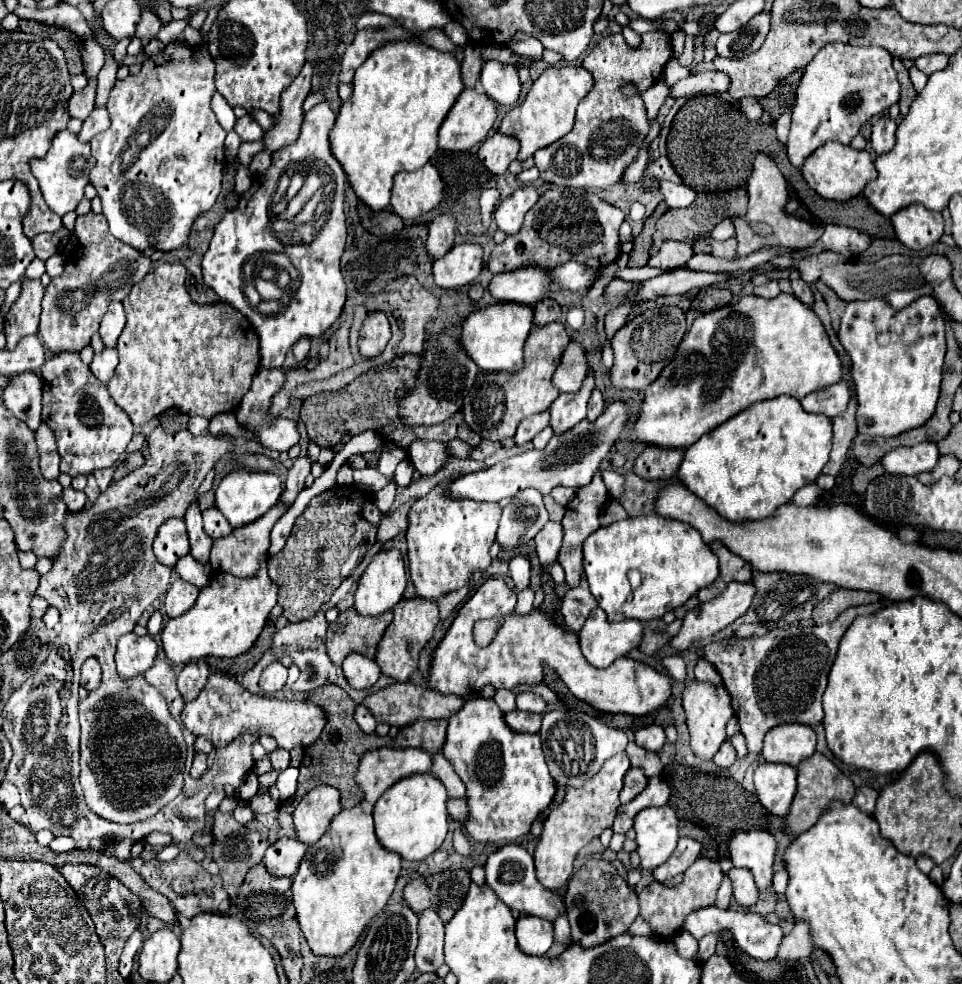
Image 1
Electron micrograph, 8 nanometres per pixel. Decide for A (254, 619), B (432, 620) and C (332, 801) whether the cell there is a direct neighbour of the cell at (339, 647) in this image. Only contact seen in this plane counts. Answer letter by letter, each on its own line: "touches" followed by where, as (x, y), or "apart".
A: apart
B: touches (383, 633)
C: apart

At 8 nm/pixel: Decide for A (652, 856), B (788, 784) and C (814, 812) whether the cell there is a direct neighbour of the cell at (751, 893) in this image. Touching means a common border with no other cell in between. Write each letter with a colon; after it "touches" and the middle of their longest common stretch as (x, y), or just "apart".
A: apart
B: apart
C: apart

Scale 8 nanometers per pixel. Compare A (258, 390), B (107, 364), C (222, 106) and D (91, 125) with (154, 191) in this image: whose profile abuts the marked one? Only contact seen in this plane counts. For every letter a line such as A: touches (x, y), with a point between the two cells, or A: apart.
A: apart
B: apart
C: touches (215, 113)
D: touches (106, 129)

